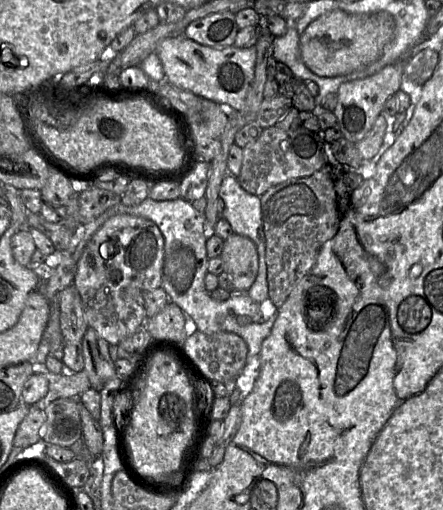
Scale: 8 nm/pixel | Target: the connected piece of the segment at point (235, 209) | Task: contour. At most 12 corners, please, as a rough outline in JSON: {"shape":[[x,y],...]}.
{"shape":[[236,177],[218,195],[232,233],[249,238],[265,257],[260,197]]}

